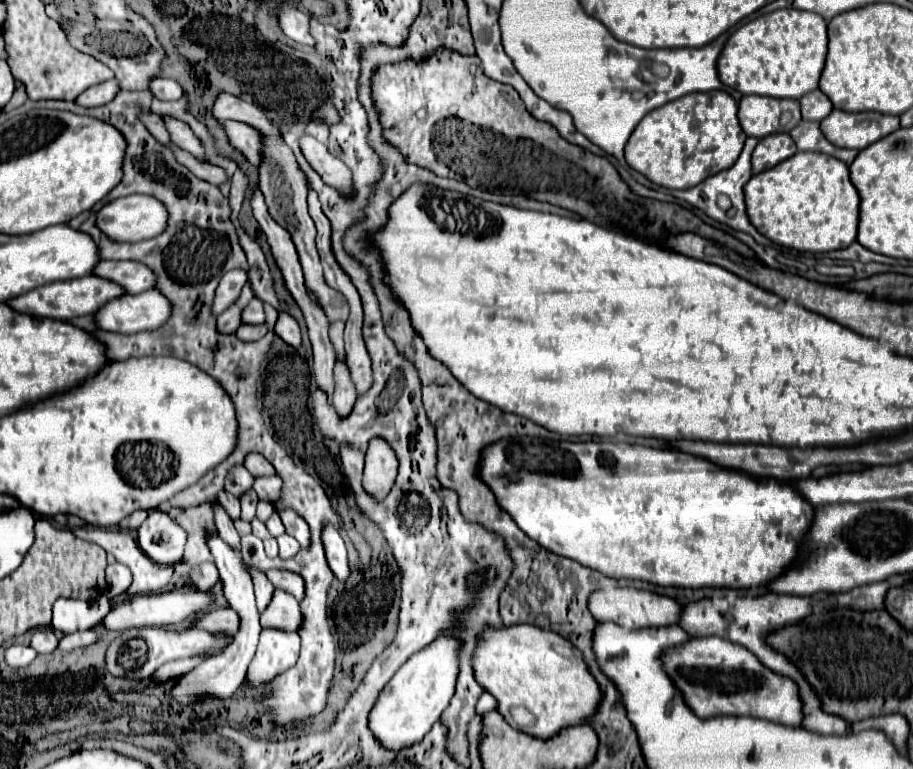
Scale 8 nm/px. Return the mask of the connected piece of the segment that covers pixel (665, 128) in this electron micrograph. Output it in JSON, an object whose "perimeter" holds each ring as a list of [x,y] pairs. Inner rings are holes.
{"perimeter":[[[722,89],[690,93],[670,101],[664,107],[650,111],[650,115],[638,123],[626,145],[626,161],[656,185],[666,189],[690,189],[706,177],[732,167],[738,159],[746,133],[742,131],[736,113],[736,101]],[[694,119],[698,121],[698,129],[692,129]]]}

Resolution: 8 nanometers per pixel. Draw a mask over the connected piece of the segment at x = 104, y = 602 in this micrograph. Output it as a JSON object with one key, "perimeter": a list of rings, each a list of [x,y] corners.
{"perimeter":[[[100,595],[98,601],[82,601],[82,599],[58,599],[54,603],[52,627],[62,633],[86,631],[100,623],[100,619],[110,611],[108,597]]]}

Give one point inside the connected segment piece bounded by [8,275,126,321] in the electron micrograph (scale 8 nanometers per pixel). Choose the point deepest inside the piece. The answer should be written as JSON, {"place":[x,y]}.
{"place":[64,301]}

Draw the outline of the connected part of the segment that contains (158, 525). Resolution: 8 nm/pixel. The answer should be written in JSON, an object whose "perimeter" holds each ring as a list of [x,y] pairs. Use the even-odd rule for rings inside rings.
{"perimeter":[[[152,511],[138,529],[142,551],[162,565],[182,561],[186,539],[186,531],[164,511]]]}

